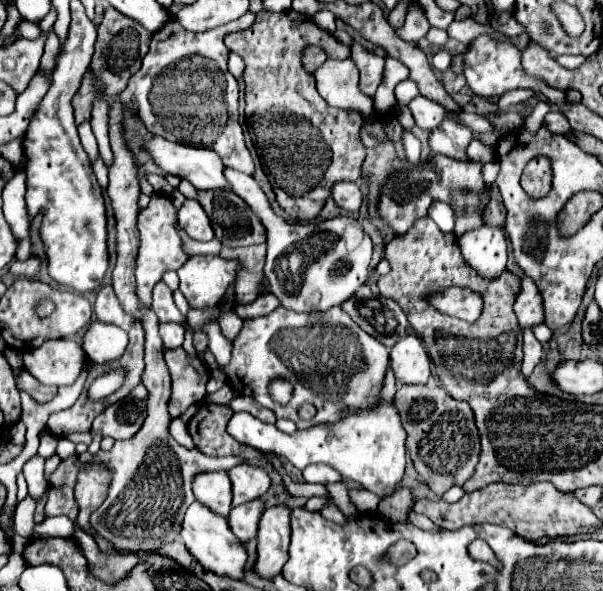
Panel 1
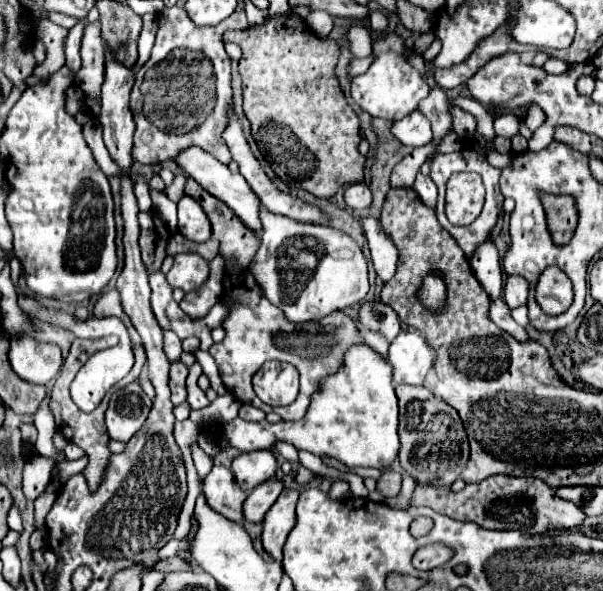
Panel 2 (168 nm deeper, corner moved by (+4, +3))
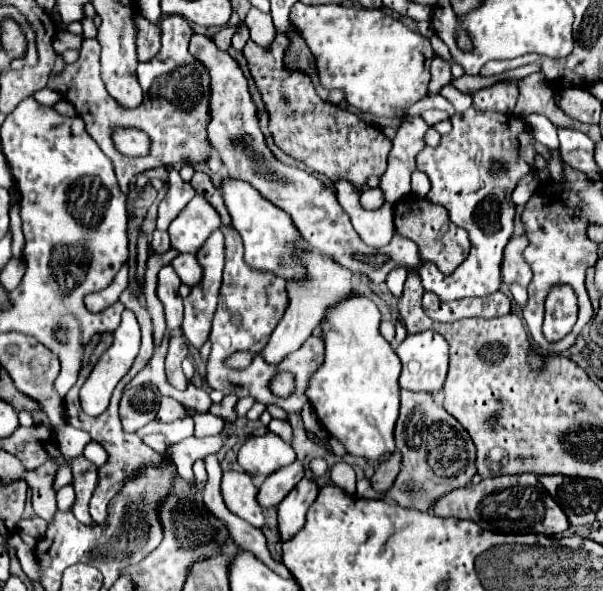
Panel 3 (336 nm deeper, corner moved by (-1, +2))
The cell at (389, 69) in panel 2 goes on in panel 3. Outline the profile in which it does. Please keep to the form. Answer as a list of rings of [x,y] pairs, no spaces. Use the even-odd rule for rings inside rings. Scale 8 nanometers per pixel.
[[[296,2],[290,10],[290,22],[298,28],[298,34],[304,38],[306,46],[316,58],[320,84],[326,90],[342,90],[348,104],[364,112],[374,112],[388,118],[402,118],[414,102],[428,94],[430,62],[434,58],[430,40],[424,38],[420,32],[412,30],[402,20],[394,18],[392,14],[384,10],[366,10],[342,4],[306,6],[302,2]]]

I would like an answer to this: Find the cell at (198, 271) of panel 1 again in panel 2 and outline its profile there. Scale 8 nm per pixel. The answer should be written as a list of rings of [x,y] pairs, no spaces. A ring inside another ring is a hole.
[[[181,253],[175,255],[173,267],[167,273],[167,281],[171,287],[179,287],[185,293],[197,291],[209,277],[209,263],[201,255]]]

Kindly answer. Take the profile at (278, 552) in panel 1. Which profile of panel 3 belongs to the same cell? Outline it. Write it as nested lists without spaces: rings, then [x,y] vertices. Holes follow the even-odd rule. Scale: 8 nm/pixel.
[[[302,478],[278,506],[278,528],[282,540],[292,538],[306,522],[306,512],[320,492],[314,478]]]

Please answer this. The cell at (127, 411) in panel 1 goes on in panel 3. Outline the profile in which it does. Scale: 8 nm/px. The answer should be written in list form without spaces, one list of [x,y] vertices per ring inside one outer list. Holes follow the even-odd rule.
[[[142,384],[124,392],[120,400],[120,420],[126,432],[136,432],[154,420],[160,406],[160,392],[152,384]]]

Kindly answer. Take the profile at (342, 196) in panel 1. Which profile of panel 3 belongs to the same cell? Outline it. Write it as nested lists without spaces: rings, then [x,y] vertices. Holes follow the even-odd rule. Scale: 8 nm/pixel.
[[[366,188],[366,190],[362,192],[360,204],[362,204],[362,208],[366,208],[366,210],[378,210],[378,208],[384,204],[384,194],[382,194],[382,190],[380,190],[380,188],[376,188],[376,190]]]

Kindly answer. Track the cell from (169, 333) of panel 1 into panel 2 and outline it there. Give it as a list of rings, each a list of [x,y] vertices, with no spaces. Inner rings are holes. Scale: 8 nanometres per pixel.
[[[165,329],[165,331],[163,331],[163,337],[165,337],[165,353],[167,353],[169,361],[179,359],[179,355],[183,353],[183,349],[181,349],[181,339],[179,339],[175,333],[171,333],[171,329]]]

